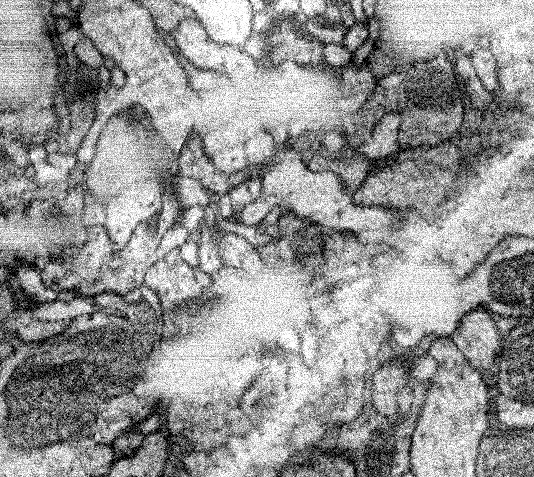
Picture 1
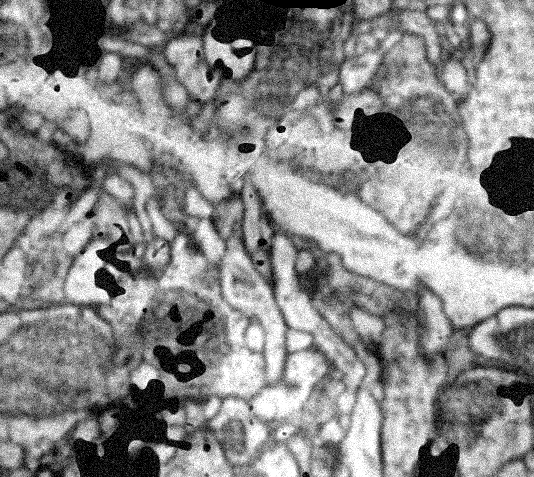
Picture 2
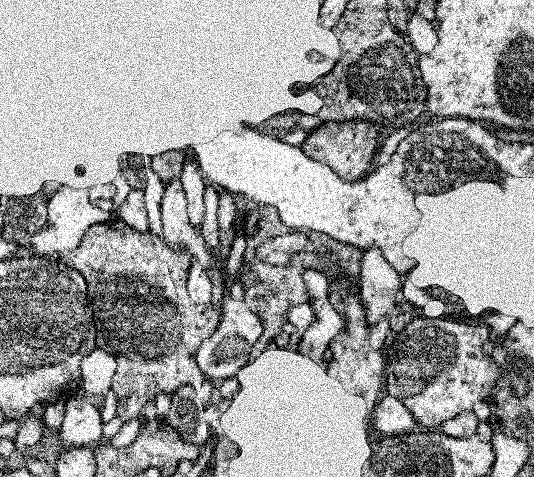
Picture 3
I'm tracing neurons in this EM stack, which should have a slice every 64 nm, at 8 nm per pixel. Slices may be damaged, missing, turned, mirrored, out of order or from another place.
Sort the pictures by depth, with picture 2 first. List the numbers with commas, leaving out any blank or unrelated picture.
2, 3, 1

